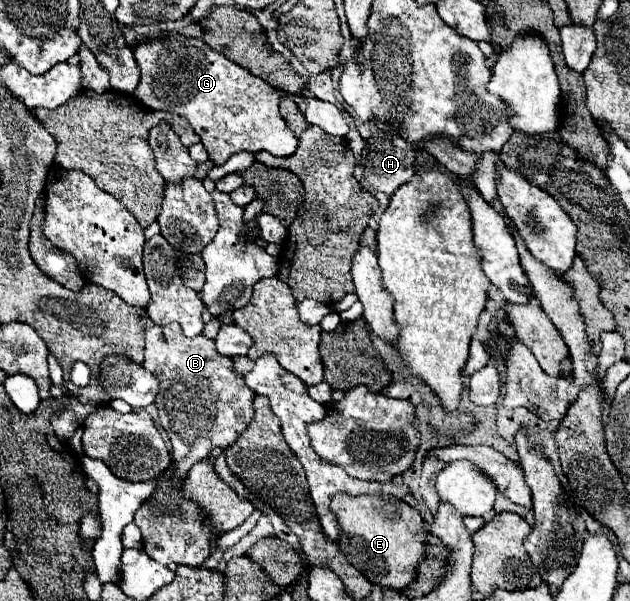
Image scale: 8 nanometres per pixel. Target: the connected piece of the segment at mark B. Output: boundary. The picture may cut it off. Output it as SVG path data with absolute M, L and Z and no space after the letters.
M144 312L144 324L146 324L146 346L144 346L144 368L150 370L158 382L160 382L160 394L156 398L160 424L168 432L172 442L172 462L176 468L178 478L184 478L188 470L210 456L210 450L214 446L228 448L236 442L236 438L248 428L250 420L254 418L254 390L250 390L244 384L244 376L234 370L232 358L226 358L216 352L214 340L206 336L186 338L182 334L182 328L178 324L166 324L166 326L154 326L150 318Z

